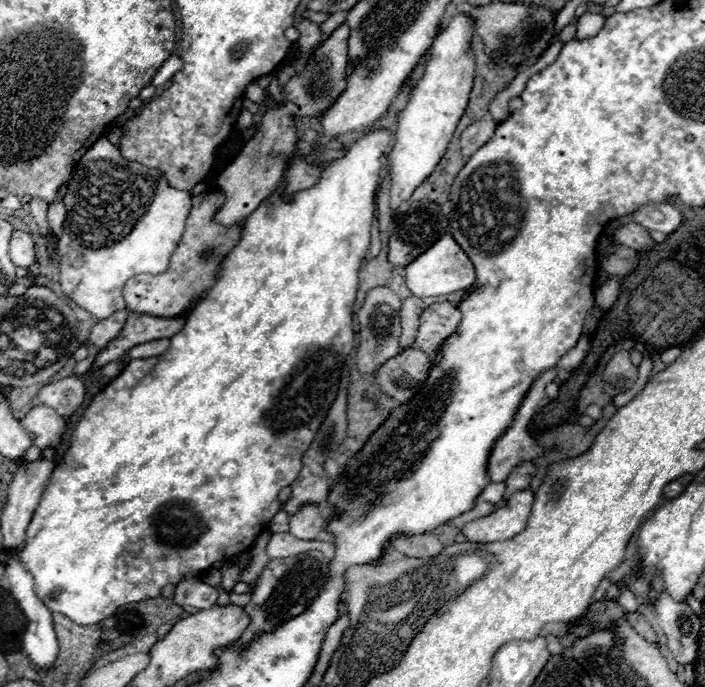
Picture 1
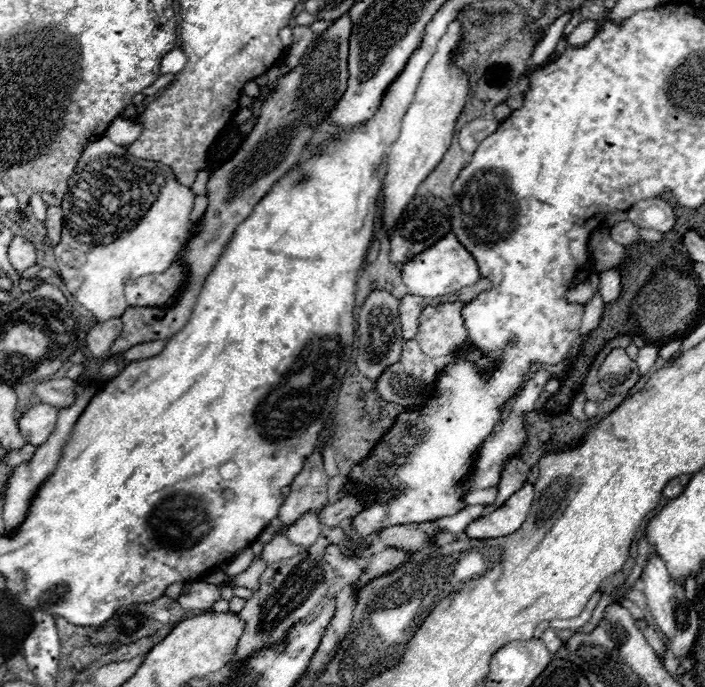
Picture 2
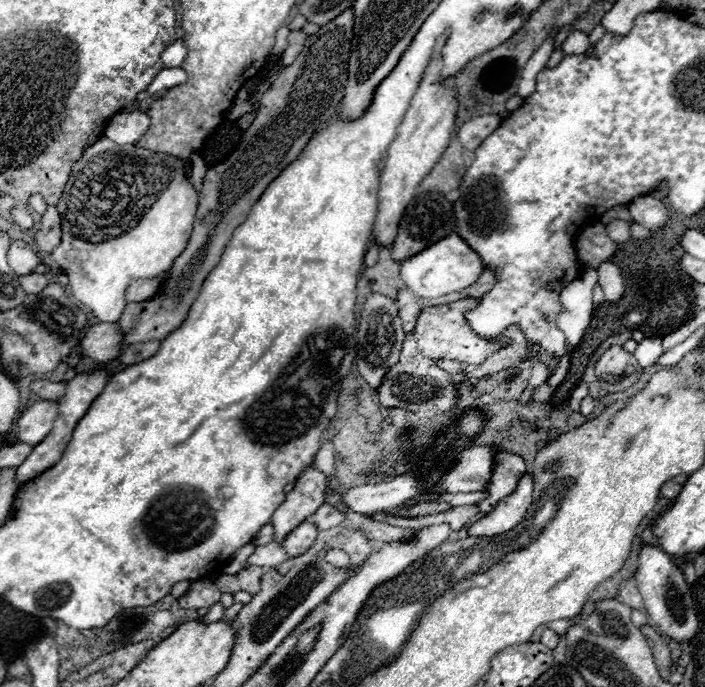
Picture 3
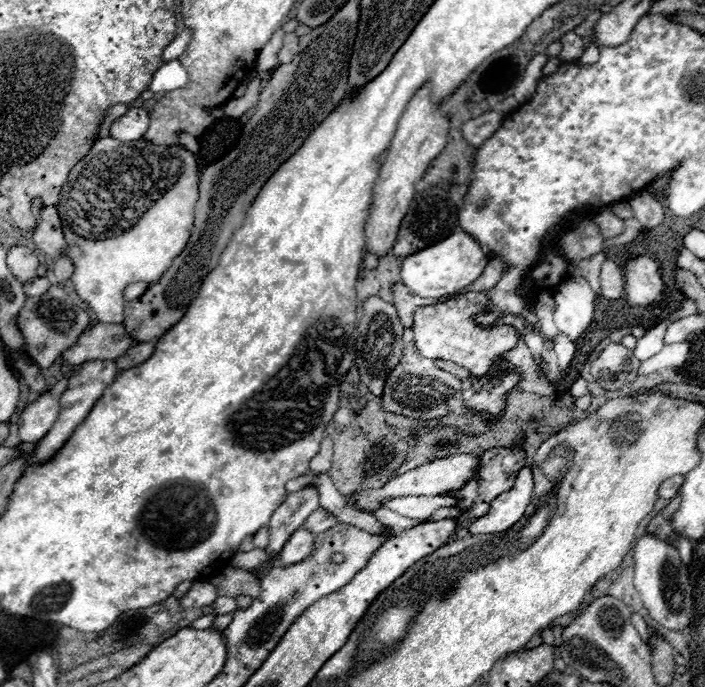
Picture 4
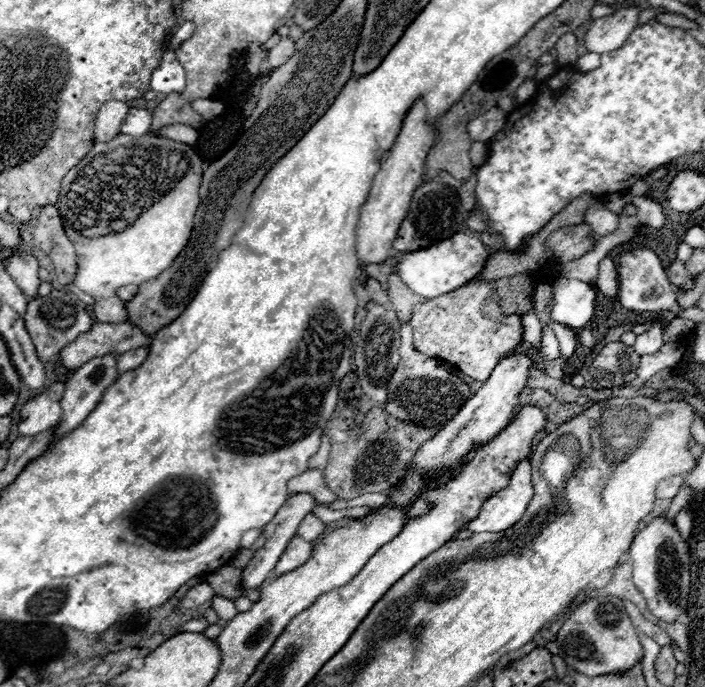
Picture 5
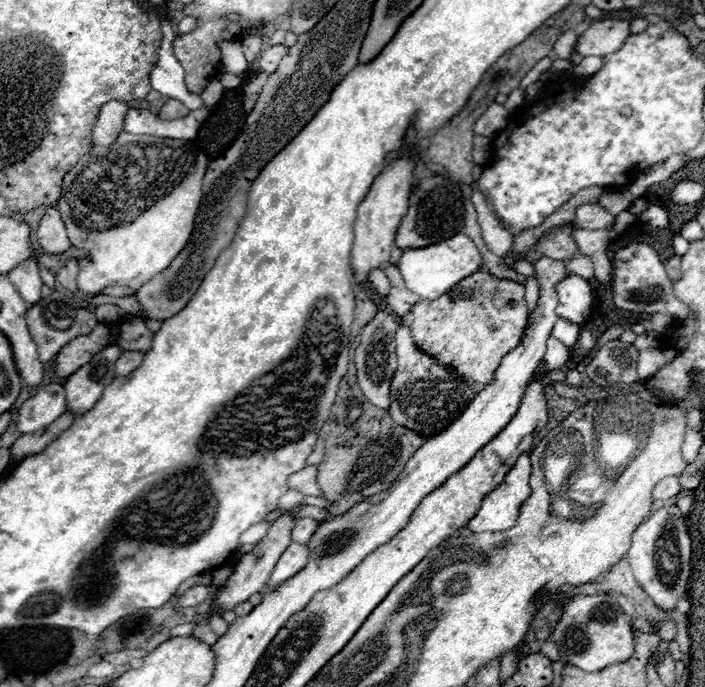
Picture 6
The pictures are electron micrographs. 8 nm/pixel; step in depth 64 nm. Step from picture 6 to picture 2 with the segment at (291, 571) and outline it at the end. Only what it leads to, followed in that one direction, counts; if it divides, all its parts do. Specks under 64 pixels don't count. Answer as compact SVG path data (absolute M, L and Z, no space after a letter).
M306 512L294 524L290 524L290 528L286 530L286 536L294 544L312 546L318 540L320 532L322 532L322 524L318 522L318 512Z

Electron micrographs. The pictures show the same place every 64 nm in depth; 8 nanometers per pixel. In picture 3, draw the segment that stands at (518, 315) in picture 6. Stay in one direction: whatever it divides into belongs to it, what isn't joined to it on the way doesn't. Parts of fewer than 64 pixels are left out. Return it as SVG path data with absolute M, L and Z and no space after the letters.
M464 298L464 300L452 302L452 304L438 304L438 306L424 308L418 316L416 330L414 330L414 338L418 342L420 352L432 360L448 358L448 360L460 360L464 364L482 364L490 354L494 354L498 348L502 348L508 342L506 336L502 336L498 342L486 342L470 330L468 322L464 318L464 312L472 310L476 306L478 306L478 300Z

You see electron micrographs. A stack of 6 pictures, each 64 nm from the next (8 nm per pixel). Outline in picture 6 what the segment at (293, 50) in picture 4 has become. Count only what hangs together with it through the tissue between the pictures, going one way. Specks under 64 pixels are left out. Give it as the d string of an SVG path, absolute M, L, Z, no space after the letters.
M276 44L276 46L272 46L272 48L266 48L266 50L262 50L262 54L260 54L260 60L258 60L260 72L272 74L272 72L278 68L280 60L286 56L286 52L288 52L288 48L286 48L284 44Z

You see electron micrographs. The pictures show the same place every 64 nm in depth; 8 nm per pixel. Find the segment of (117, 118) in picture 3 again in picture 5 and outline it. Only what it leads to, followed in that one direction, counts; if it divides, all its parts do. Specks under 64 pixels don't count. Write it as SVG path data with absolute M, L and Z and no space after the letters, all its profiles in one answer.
M130 108L128 116L124 118L122 126L120 126L120 134L128 134L128 136L144 136L150 132L150 124L152 124L152 116L148 110L142 108Z

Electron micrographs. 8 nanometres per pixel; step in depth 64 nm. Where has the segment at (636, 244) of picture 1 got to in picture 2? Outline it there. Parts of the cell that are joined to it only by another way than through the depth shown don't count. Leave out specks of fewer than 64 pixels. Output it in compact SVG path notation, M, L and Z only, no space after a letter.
M618 222L610 228L610 236L614 242L630 246L630 244L640 240L640 228L636 224L630 224L630 222Z

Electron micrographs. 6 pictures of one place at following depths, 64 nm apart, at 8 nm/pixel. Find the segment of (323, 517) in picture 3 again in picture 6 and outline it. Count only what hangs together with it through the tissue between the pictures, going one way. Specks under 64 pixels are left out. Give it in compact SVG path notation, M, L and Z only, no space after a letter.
M302 518L296 522L296 526L292 528L292 540L294 542L302 542L308 544L308 540L314 536L314 532L318 530L318 522L314 518Z

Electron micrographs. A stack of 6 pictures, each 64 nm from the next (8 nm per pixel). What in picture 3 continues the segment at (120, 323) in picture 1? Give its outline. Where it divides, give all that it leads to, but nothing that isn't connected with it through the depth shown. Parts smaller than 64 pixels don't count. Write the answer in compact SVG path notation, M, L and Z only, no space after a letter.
M100 322L82 338L82 352L96 362L108 362L122 354L127 346L123 342L123 332L118 322Z

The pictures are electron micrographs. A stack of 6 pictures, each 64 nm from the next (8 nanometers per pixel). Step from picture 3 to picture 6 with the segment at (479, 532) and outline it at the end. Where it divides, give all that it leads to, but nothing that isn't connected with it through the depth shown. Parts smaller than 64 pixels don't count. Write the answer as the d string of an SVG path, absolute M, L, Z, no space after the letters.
M526 452L508 472L504 484L500 484L500 488L496 488L482 500L482 506L474 520L470 520L468 528L476 534L502 532L512 528L518 520L520 506L530 496L530 472L532 472L530 452Z

